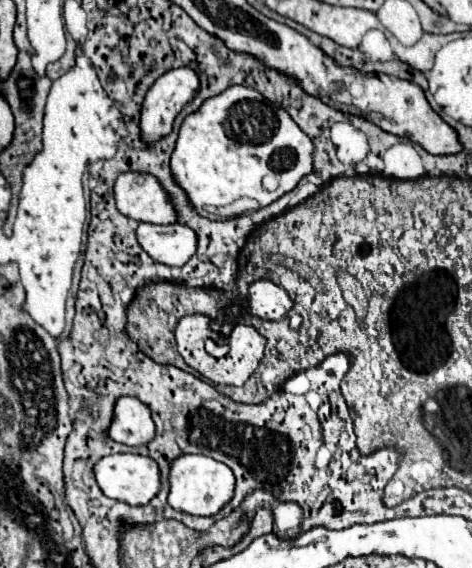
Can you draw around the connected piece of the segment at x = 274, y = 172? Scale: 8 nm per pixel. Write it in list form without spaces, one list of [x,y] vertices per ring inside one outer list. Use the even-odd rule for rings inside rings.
[[[231,86],[185,118],[171,156],[173,178],[189,194],[193,208],[211,220],[221,220],[211,208],[239,198],[255,198],[267,206],[291,192],[313,170],[313,142],[297,122],[257,90]]]

